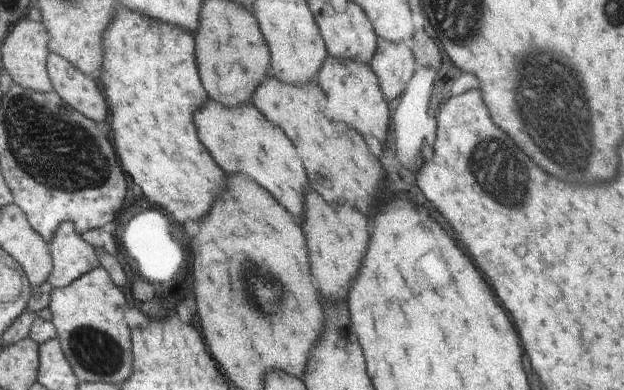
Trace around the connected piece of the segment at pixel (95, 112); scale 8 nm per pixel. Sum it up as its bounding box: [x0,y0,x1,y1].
[49,53,110,123]

